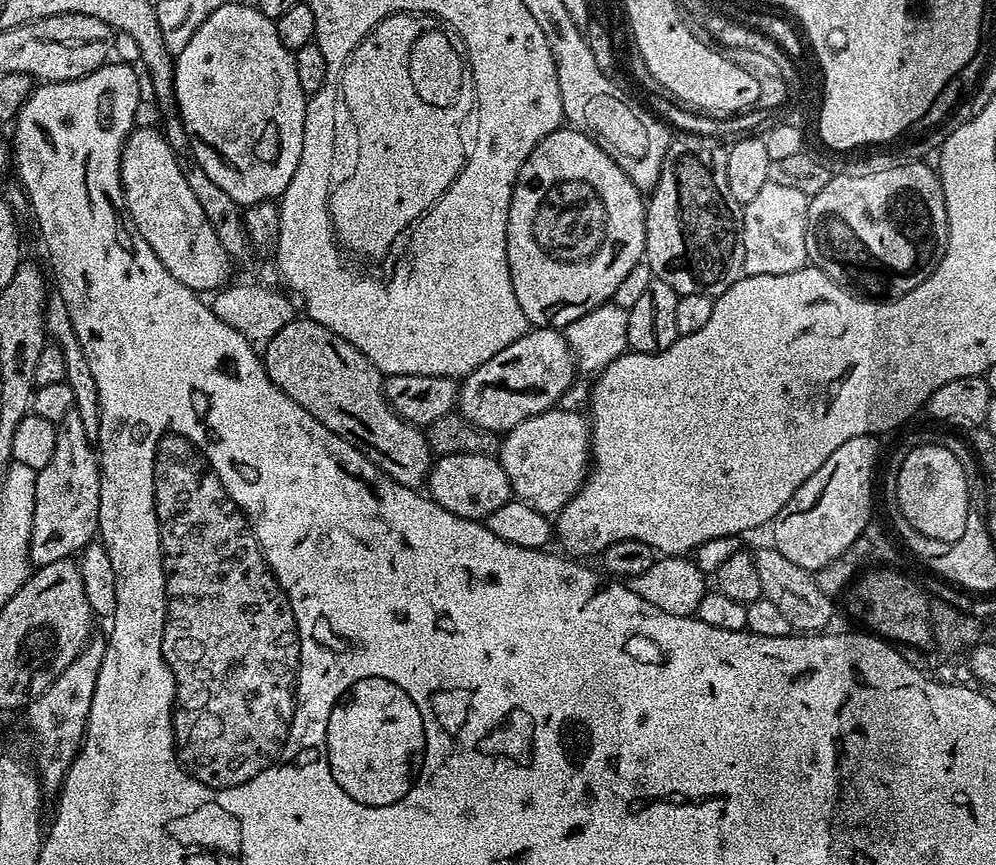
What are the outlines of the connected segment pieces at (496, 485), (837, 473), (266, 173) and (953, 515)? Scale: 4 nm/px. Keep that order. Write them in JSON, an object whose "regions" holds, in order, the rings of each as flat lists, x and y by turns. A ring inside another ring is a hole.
{"regions":[[[450,454,439,457,428,472,426,492,434,503,450,510,450,514,481,522,487,521,498,506,506,506,506,502,513,499,510,478,506,478,506,470,502,470,499,459,492,454]],[[859,436,838,446,802,486,778,510,770,525,771,547,790,558,794,566,815,574,820,568,838,559,859,536,865,535,868,519,872,516,872,471,876,468,876,455,880,448,877,437]],[[225,2,222,6,218,6,218,10,214,10,214,14,210,14,206,18,206,22,202,22,202,26,198,26,198,30,194,30,194,38,190,38,190,42,186,42,186,47,182,51,175,53,174,63,176,65,174,82,176,83,178,115,188,135,192,156,198,158,202,170,206,170,206,174,210,174,211,180,219,188,226,190,226,194,230,194,230,198,234,198,234,202,241,206,257,204,263,200,275,201,279,198,286,190,286,186,290,186,290,178,294,178,294,170,298,170,298,158,302,158,302,130,306,122,308,101,302,86,298,86,296,57,290,49,282,46,282,38,278,38,276,21,266,18,266,14,259,12,251,3]],[[938,444,922,445,910,451,897,472,894,503,914,530,927,538,953,544,966,530,970,483,958,458]]]}

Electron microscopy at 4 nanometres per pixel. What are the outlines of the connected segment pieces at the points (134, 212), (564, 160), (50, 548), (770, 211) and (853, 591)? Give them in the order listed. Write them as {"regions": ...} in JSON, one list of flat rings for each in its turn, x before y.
{"regions":[[[137,127,129,134,120,155,120,181,124,187,124,207,128,219,138,234,146,238,150,250,158,254,158,262,162,262,162,266,166,266,166,270,170,270,170,274,182,282,182,286,198,294,212,294,229,283,228,252,222,242,218,242,218,234,214,234,210,222,206,222,206,214,202,214,202,206,198,203,198,198,194,198,194,193,178,166,178,156,161,131]],[[561,126,546,138,542,138,542,142,534,146,530,158,526,158,522,170,518,170,518,178,514,182,514,194,510,198,508,225,506,226,506,258,510,266,510,282,514,286,514,298,518,298,518,306,522,314,526,314,529,325,562,330,570,322,582,318,582,314,609,303,614,290,618,290,618,285,626,278,626,274,630,274,630,270,634,270,634,266,638,266,644,260,645,211,646,200,640,189,630,182,630,178,626,178,622,168,586,134,577,132,571,126]],[[76,411,66,414,62,422,56,425,54,455,50,462,36,473,34,486,34,526,30,534,30,558,33,565,39,566,67,560,84,551,97,539,100,531,100,461,94,451,93,441,86,438,86,426]],[[769,182,758,195,743,205,740,237,744,251,744,275,794,274,809,263,806,254,806,222,809,196,791,186]],[[874,568,865,571,849,585,847,592,852,595,852,608,848,614,864,622,871,633,891,643,931,651,935,647,935,640,929,618,929,593,926,594,906,575,892,569]]]}

